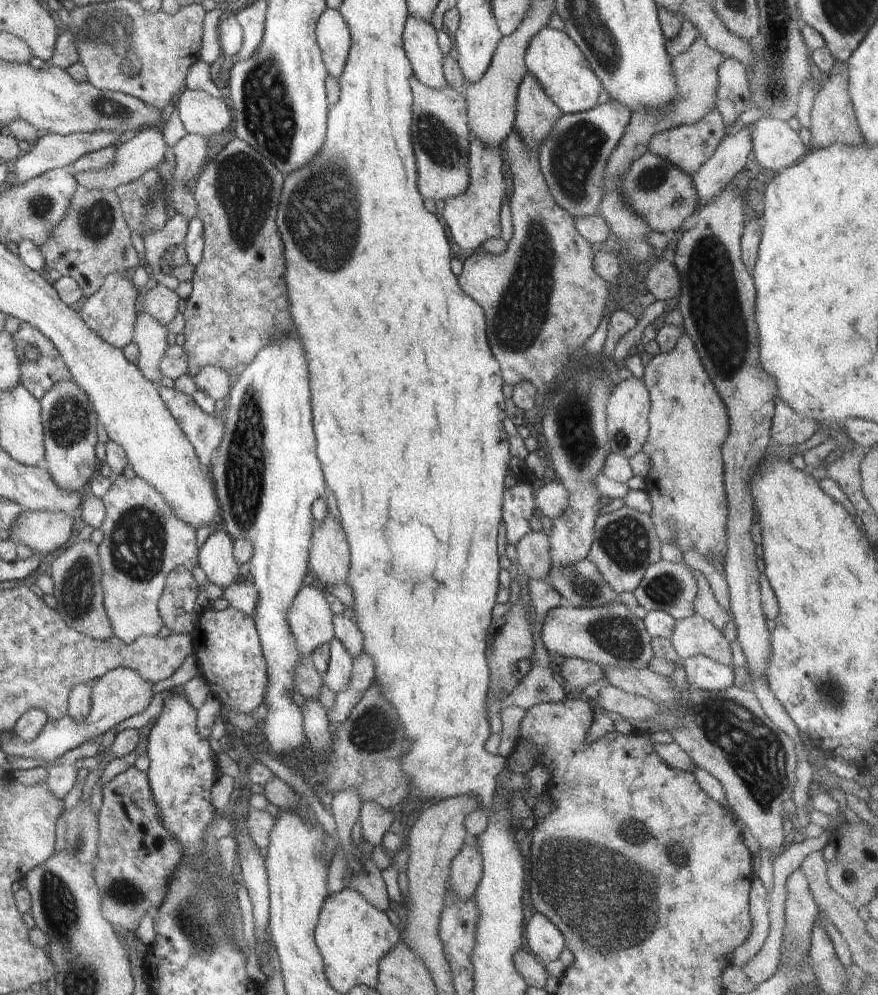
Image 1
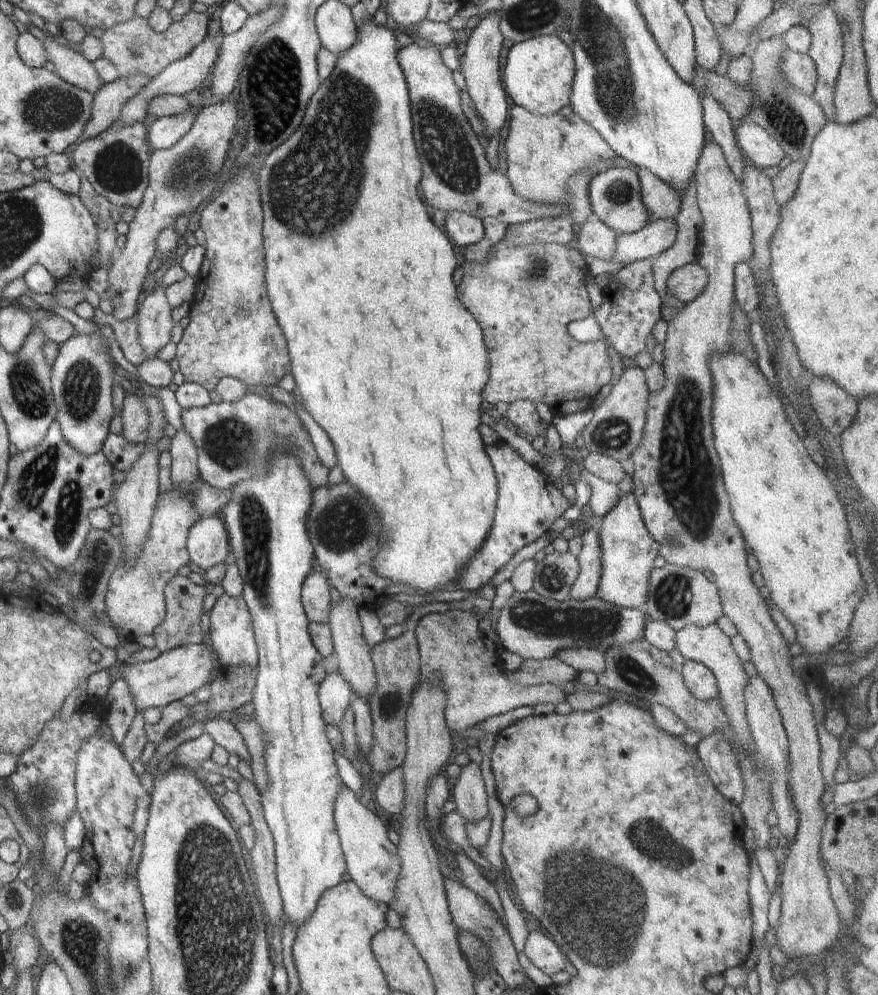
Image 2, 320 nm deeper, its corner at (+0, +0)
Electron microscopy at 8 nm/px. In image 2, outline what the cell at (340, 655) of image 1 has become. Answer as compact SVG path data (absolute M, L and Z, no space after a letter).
M340 673L325 675L319 684L319 701L324 722L337 727L343 719L345 710L352 703L353 696L351 686Z

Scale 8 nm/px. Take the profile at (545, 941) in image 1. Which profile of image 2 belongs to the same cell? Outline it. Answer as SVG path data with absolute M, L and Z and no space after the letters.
M542 929L529 932L524 952L538 970L550 977L566 968L566 958L561 948Z

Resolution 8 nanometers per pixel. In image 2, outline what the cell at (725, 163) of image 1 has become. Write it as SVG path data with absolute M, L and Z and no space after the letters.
M668 219L651 222L630 234L618 234L615 258L610 262L629 265L642 259L652 260L675 243L678 228L678 220Z

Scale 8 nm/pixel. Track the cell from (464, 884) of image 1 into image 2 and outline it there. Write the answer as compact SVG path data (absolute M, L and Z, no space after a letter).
M470 761L461 768L452 800L456 810L471 821L483 819L488 814L486 788L480 771L480 764Z

